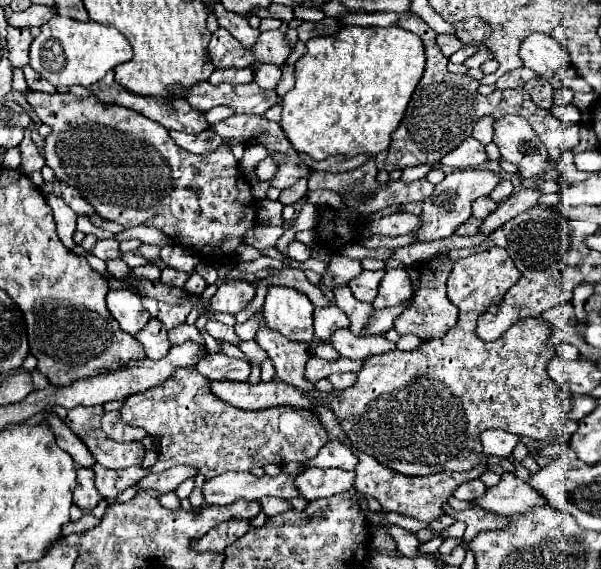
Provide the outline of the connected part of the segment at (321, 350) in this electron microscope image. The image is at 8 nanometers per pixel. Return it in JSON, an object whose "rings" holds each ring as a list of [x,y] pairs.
{"rings":[[[320,342],[312,352],[314,352],[314,356],[324,358],[324,360],[336,360],[336,358],[340,358],[340,354],[328,342]]]}

